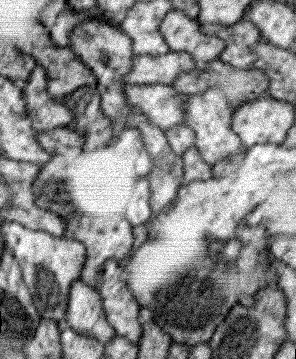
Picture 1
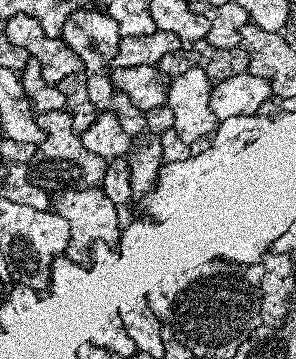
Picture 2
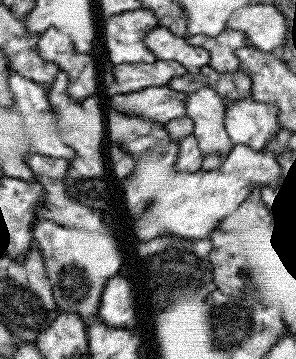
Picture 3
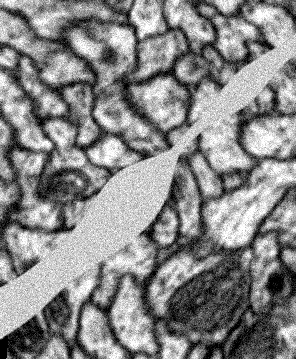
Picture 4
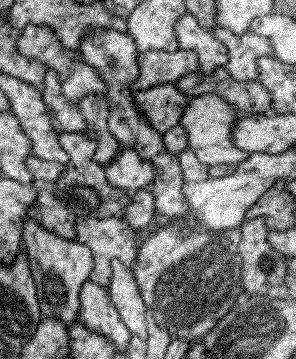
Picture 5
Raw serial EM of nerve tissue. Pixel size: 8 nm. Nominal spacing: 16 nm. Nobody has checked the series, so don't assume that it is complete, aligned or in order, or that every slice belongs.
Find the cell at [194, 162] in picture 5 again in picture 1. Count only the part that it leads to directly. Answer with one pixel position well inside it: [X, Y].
[195, 168]

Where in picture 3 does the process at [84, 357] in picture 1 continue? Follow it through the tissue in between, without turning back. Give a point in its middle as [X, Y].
[115, 349]

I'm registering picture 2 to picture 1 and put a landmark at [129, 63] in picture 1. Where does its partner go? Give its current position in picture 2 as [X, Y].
[114, 46]

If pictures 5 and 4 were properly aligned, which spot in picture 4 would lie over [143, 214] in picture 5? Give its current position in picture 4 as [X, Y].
[169, 234]

